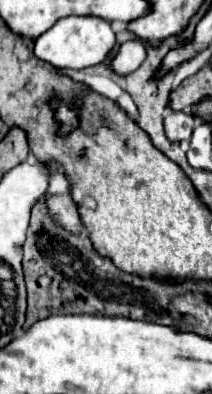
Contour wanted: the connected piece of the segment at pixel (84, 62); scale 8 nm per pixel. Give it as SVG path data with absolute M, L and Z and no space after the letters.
M66 16L60 18L50 30L34 40L34 56L52 64L54 68L88 68L104 62L104 58L114 48L116 38L108 20L96 16Z

